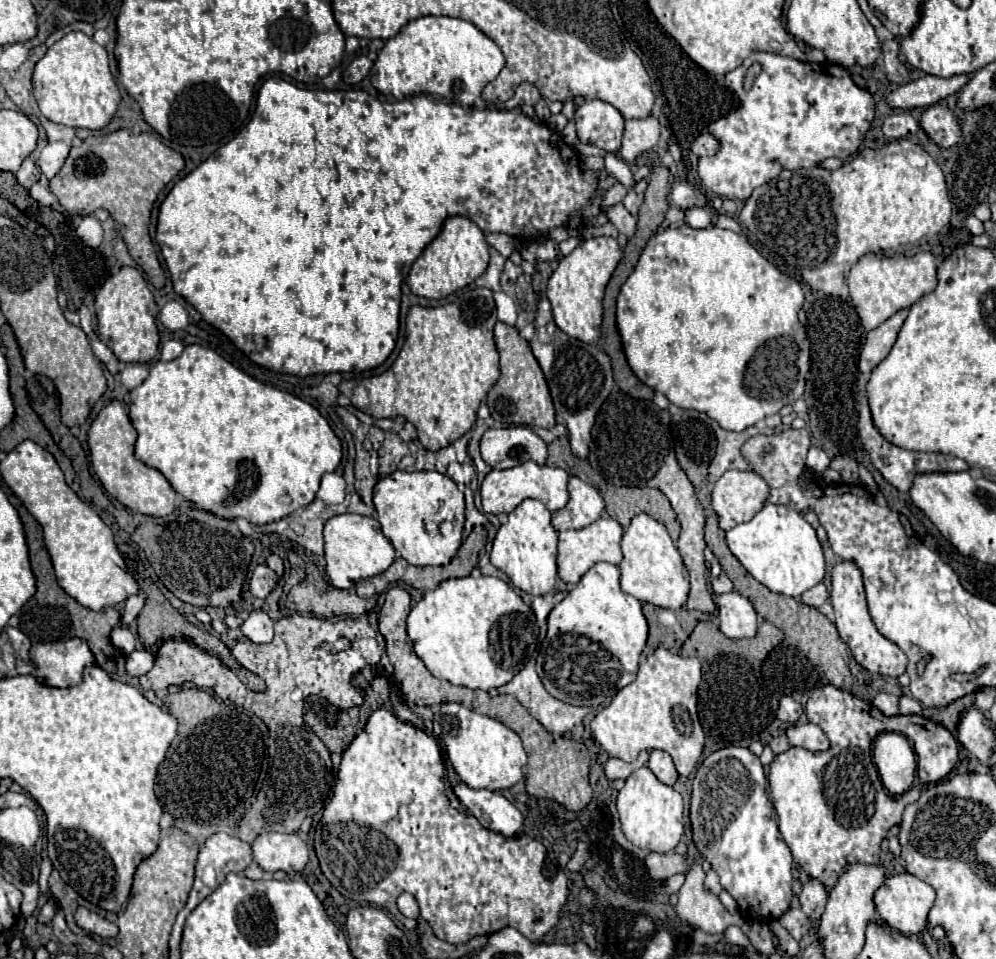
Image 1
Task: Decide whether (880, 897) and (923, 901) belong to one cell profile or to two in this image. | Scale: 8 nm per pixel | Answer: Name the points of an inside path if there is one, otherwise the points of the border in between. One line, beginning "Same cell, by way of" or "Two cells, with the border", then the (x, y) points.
Same cell, by way of (918, 906)

